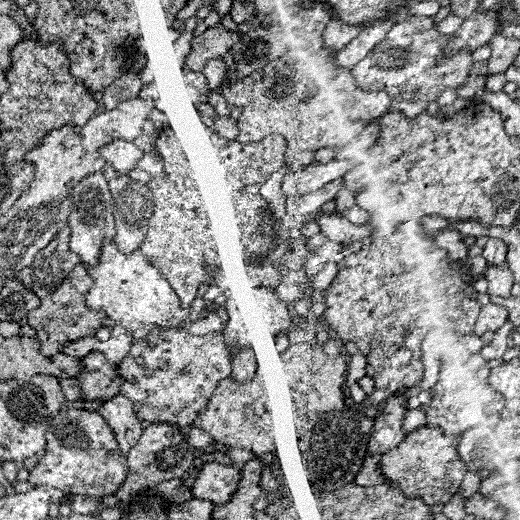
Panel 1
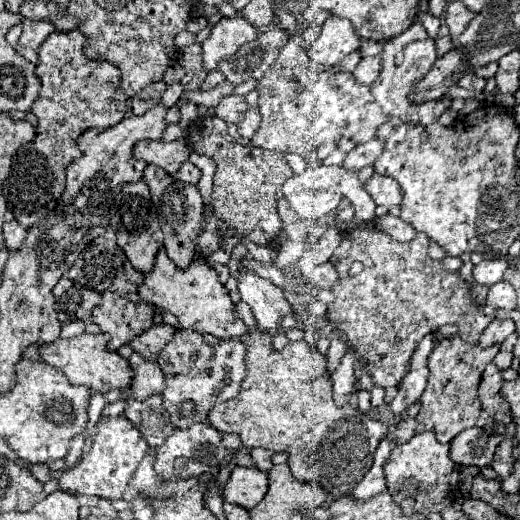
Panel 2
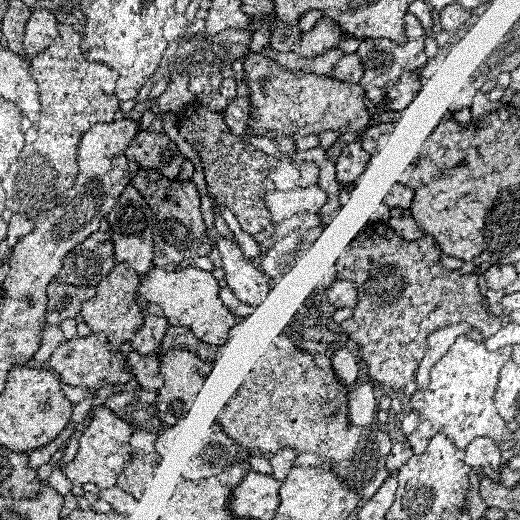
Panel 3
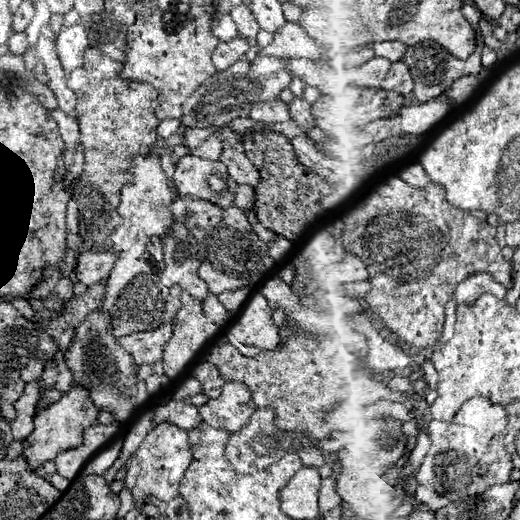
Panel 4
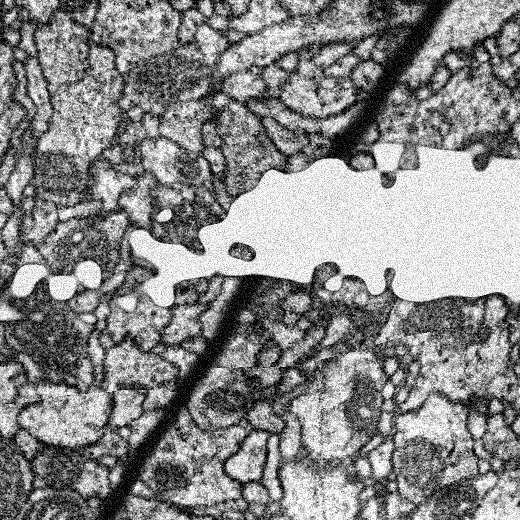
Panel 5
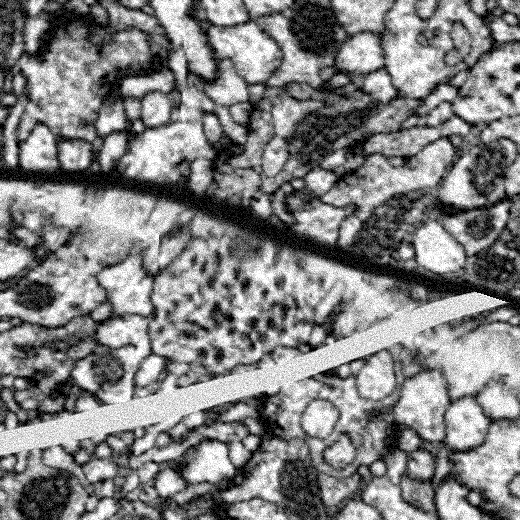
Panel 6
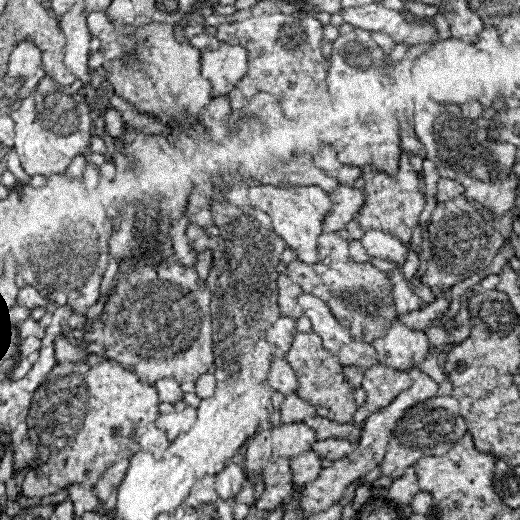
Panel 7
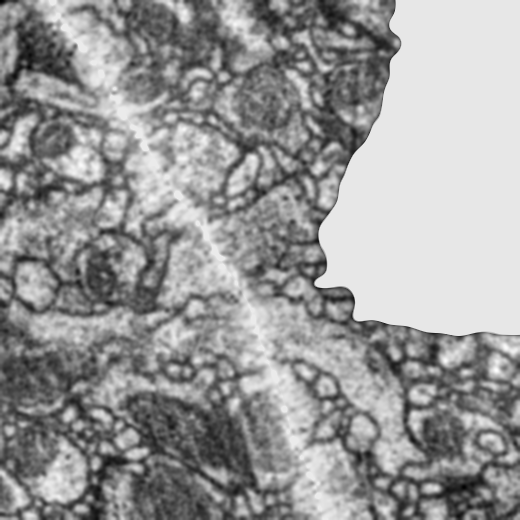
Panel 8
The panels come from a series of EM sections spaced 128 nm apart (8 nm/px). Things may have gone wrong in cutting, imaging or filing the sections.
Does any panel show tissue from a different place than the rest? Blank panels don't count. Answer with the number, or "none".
6

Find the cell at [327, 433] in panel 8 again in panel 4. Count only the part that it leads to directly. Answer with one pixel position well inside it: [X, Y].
[414, 174]

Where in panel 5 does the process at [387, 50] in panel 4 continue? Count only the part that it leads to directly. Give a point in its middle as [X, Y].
[365, 49]

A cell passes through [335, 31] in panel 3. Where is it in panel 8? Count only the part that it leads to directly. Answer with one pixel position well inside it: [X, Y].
[451, 354]

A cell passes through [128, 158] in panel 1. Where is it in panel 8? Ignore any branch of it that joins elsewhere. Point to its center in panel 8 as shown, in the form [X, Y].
[330, 199]

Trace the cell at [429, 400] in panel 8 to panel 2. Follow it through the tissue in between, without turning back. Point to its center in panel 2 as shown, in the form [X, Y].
[367, 73]

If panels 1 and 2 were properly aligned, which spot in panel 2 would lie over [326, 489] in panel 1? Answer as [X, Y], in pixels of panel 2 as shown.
[334, 492]

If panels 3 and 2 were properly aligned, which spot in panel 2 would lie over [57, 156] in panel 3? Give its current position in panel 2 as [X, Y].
[59, 158]

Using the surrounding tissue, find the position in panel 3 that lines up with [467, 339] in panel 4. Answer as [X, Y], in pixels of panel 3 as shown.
[440, 377]

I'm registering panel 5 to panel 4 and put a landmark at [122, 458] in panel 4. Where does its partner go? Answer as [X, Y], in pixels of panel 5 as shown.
[109, 435]

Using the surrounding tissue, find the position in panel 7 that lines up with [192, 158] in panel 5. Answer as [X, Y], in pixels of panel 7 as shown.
[382, 365]

